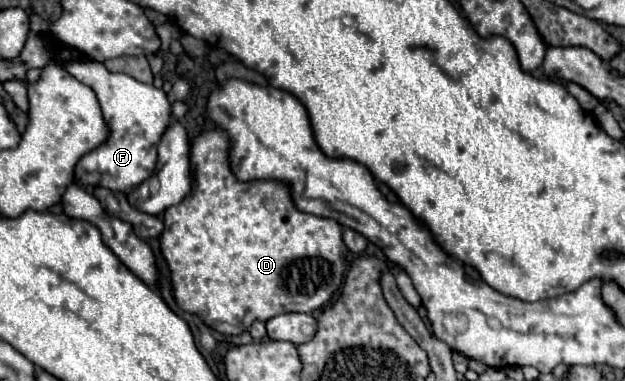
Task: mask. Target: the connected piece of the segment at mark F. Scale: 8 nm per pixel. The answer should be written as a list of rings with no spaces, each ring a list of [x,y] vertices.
[[[77,60],[65,64],[67,72],[73,74],[79,82],[87,84],[99,98],[103,118],[111,130],[109,140],[97,150],[85,154],[75,166],[75,182],[99,184],[103,176],[103,188],[129,194],[137,184],[147,180],[157,162],[157,142],[165,128],[169,126],[169,100],[163,90],[143,84],[123,72],[109,72],[101,62],[95,60]]]

